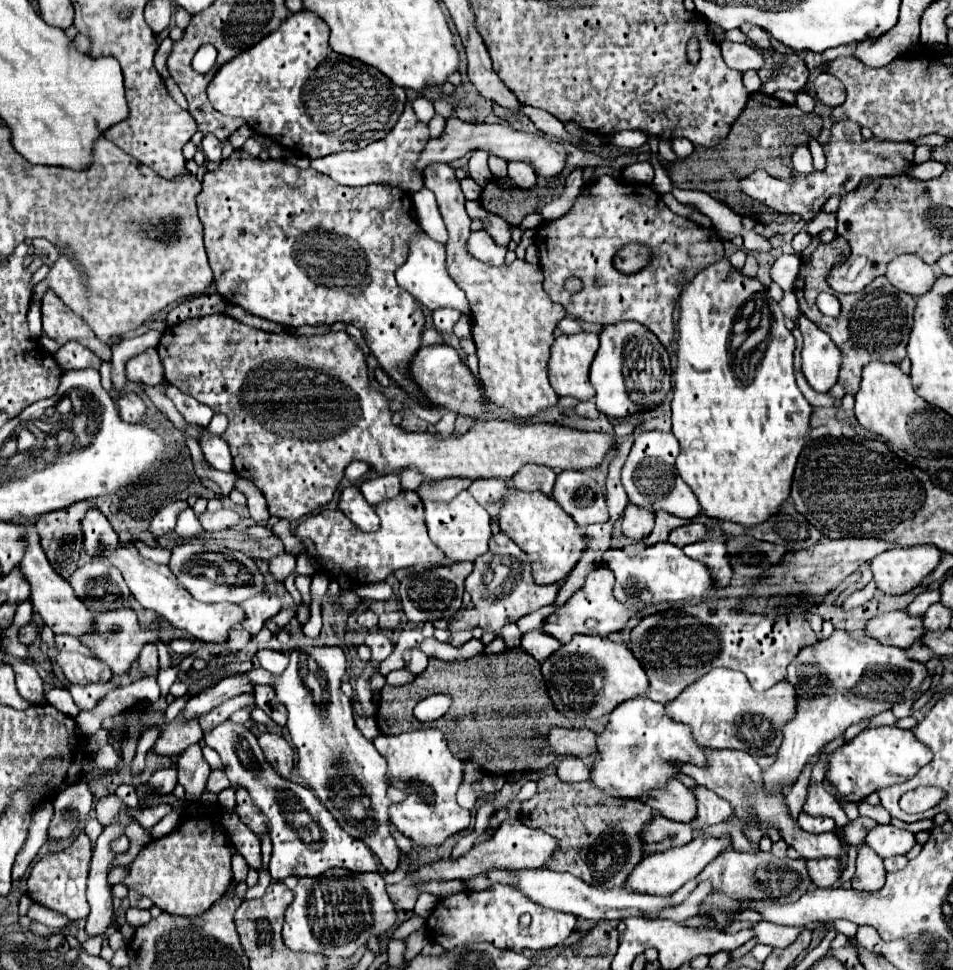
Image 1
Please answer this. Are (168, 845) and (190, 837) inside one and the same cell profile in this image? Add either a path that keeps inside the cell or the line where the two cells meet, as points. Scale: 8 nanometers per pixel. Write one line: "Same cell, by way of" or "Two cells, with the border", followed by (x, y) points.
Same cell, by way of (178, 841)

